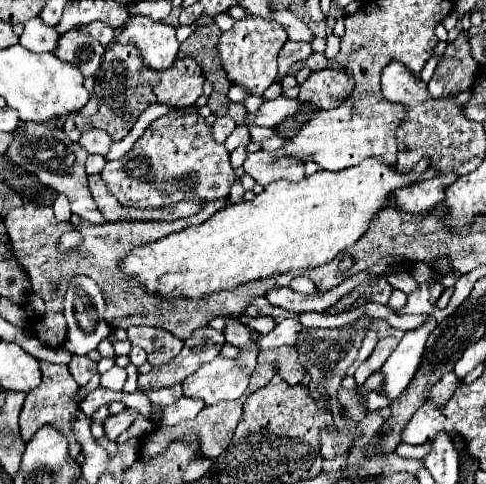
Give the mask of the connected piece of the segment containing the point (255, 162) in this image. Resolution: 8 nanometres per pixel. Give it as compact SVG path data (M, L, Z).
M272 152L248 154L244 170L262 186L268 186L276 180L300 182L306 176L302 160L294 160L290 156L276 156Z

